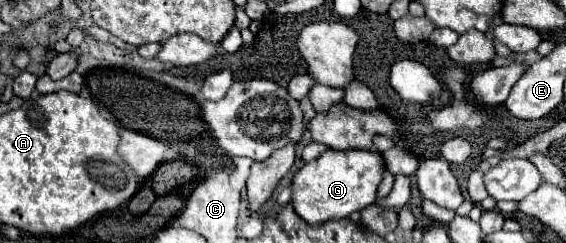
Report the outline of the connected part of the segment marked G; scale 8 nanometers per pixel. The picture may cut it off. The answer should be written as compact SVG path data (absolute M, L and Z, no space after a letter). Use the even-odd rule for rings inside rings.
M327 149L321 157L305 163L291 181L291 205L295 213L309 225L319 225L331 219L343 219L351 213L363 211L375 203L377 185L381 181L385 163L375 151L335 151Z

